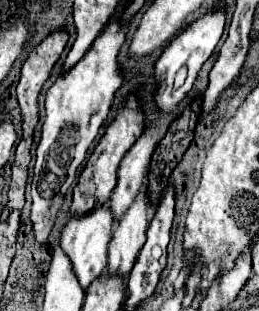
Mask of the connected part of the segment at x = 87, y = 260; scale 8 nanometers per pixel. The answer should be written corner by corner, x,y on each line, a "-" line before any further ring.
103,204
95,212
83,216
71,216
67,226
63,228
61,248
71,258
75,276
83,288
87,288
87,284
91,284
91,280
95,280
107,268
107,244
111,240
111,234
113,234
113,212
109,204

